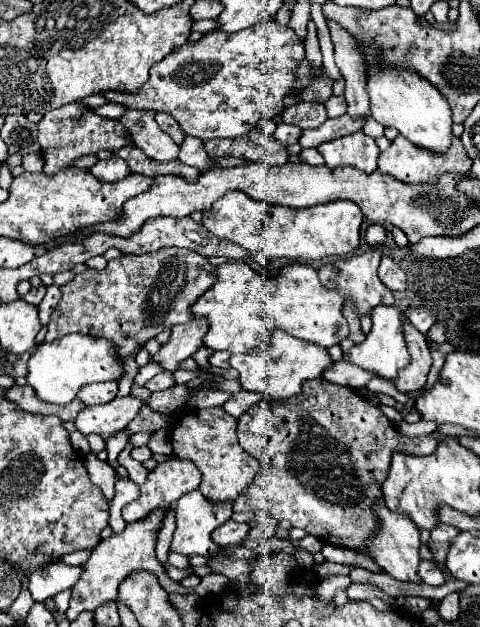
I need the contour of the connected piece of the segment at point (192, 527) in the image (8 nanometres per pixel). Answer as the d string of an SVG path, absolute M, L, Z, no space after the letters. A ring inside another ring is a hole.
M195 490L195 492L191 492L191 494L177 500L175 512L177 512L177 528L175 528L175 534L173 534L171 550L179 552L187 558L193 556L193 554L205 554L207 558L211 558L213 554L217 554L219 546L211 540L211 532L231 518L231 514L233 514L231 504L227 504L227 502L223 502L223 504L209 502L207 498L203 498L203 494L199 490Z

